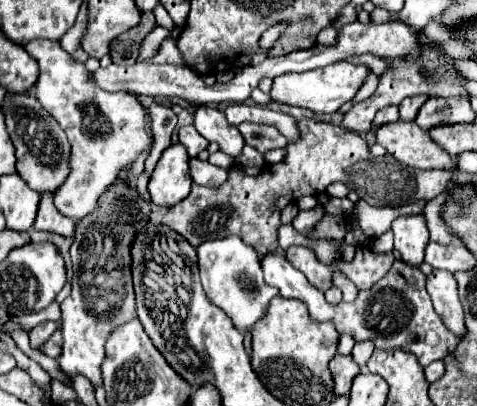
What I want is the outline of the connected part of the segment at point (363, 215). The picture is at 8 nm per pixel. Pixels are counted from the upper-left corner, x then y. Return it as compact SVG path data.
M358 200L352 214L358 218L358 226L360 230L368 236L368 238L378 238L384 232L390 230L390 224L398 218L398 216L408 216L408 214L422 214L424 212L426 202L424 200L416 200L404 208L380 208L380 206L368 206L364 200Z

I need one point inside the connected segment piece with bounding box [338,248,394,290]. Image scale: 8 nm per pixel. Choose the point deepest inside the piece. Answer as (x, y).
(367, 267)

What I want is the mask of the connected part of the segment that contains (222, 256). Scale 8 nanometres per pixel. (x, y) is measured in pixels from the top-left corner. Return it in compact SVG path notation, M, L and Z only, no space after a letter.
M228 236L222 240L202 242L196 248L196 252L198 252L198 268L200 268L202 286L208 298L228 314L228 318L240 332L250 330L254 322L258 322L264 316L268 302L278 294L276 288L264 282L260 256L256 254L256 250L244 244L238 236Z

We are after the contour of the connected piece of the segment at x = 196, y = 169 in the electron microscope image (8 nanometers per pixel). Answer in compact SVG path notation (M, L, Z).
M192 158L190 160L190 174L192 174L192 180L200 186L222 186L228 178L228 170L224 168L218 168L218 166L212 166L210 162L202 162L198 158Z

